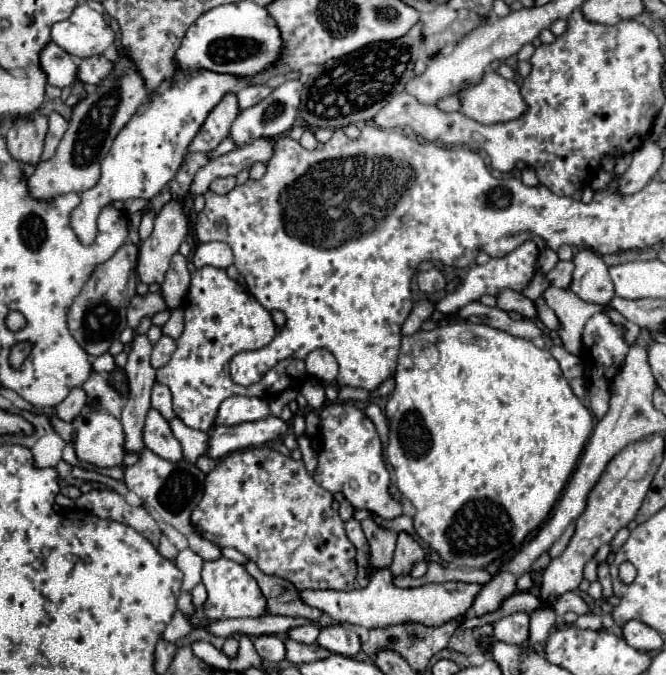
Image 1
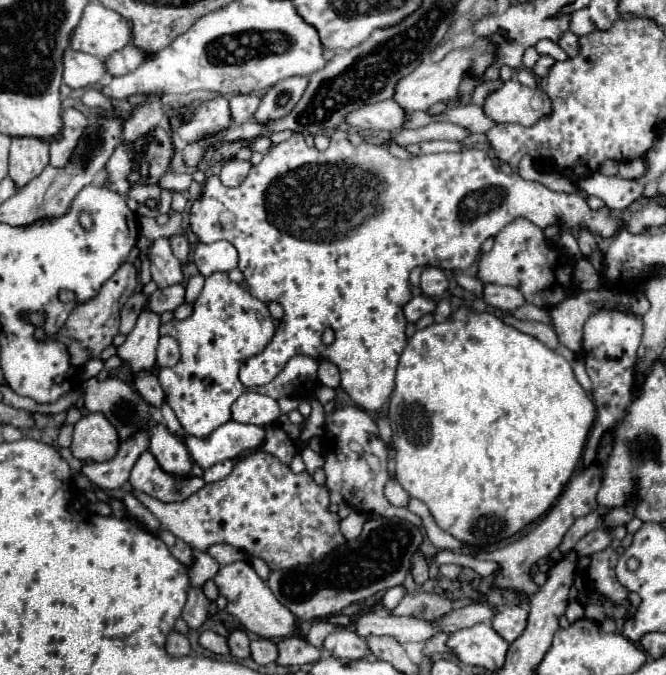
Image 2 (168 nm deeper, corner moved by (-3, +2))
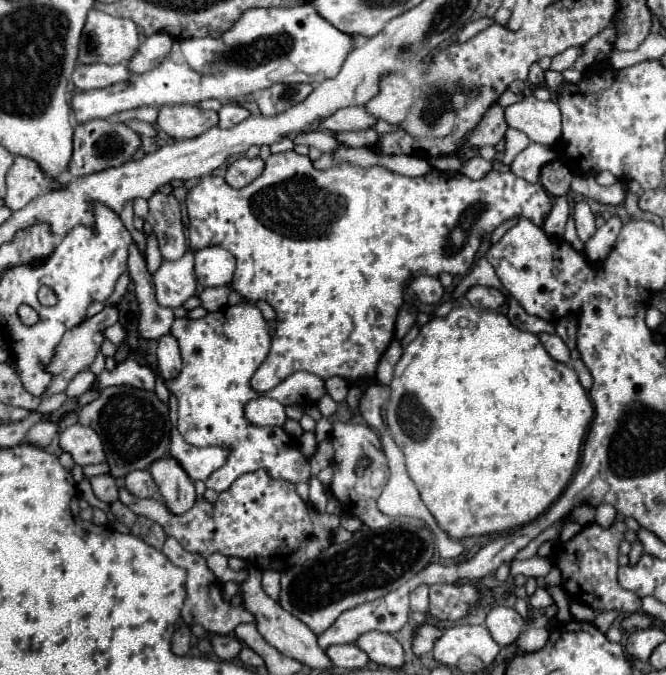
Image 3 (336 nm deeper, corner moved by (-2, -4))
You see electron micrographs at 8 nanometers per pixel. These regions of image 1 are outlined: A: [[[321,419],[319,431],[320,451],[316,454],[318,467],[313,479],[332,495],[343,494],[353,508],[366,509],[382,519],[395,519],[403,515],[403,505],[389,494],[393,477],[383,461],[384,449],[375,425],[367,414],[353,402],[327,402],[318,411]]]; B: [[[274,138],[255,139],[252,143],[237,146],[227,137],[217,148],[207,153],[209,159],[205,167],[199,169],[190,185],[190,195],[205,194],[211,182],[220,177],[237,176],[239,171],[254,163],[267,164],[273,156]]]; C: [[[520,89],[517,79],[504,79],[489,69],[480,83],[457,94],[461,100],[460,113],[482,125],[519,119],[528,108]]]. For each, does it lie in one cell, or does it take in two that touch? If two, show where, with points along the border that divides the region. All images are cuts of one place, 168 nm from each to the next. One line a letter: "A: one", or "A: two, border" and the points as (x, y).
A: one
B: two, border (237, 146), (223, 154), (209, 160)
C: one

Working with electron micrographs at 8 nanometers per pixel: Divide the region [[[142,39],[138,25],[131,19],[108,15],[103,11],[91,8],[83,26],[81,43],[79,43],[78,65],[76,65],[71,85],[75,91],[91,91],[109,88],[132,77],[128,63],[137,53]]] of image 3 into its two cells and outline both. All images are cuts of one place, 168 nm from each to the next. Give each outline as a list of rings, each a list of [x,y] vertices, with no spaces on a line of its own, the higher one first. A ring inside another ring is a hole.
[[[91,8],[83,26],[81,43],[79,43],[78,64],[105,63],[105,65],[117,65],[129,63],[137,53],[141,39],[141,31],[131,19],[111,16],[103,11]]]
[[[96,63],[90,65],[76,65],[71,85],[75,91],[91,91],[94,89],[109,88],[110,85],[120,84],[132,77],[128,63],[119,63],[117,65],[105,65],[105,63]]]

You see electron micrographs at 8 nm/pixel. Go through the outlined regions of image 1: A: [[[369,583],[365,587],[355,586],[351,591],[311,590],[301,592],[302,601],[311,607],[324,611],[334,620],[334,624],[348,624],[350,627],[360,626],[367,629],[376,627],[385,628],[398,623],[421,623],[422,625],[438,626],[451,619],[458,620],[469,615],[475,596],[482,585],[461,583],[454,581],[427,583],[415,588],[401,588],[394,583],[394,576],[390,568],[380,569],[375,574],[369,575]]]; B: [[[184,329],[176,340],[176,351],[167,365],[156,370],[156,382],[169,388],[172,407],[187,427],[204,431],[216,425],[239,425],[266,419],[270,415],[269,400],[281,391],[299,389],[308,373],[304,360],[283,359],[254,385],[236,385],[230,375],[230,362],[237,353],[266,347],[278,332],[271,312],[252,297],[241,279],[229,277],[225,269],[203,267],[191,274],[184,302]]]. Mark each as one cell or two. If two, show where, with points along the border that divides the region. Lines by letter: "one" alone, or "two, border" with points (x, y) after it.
A: one
B: two, border (268, 400), (259, 396), (228, 396), (217, 409), (214, 420), (215, 425)

